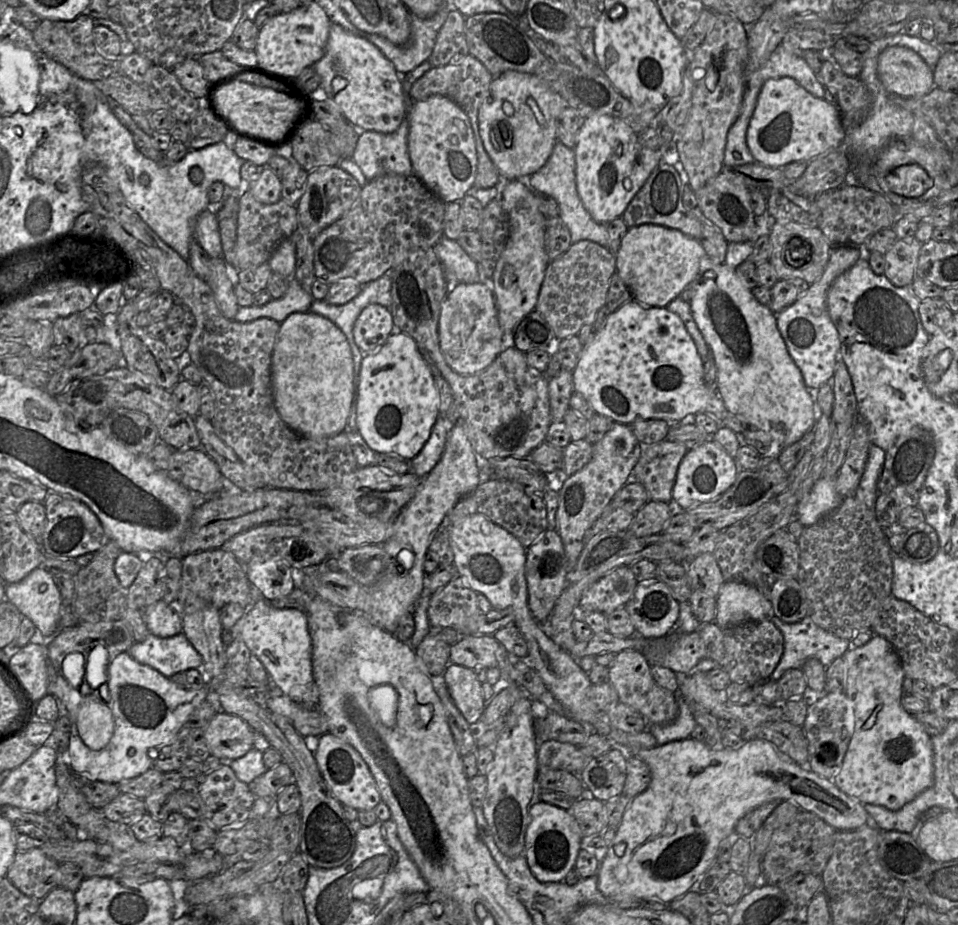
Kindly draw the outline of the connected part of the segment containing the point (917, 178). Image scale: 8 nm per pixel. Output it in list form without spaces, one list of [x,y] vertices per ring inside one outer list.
[[[916,164],[896,167],[884,179],[891,192],[908,198],[922,196],[931,186],[927,172]]]

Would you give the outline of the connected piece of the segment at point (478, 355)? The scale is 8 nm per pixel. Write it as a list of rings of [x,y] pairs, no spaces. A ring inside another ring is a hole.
[[[484,282],[458,283],[442,302],[439,343],[449,366],[461,375],[472,375],[490,365],[501,353],[503,332],[493,291]]]

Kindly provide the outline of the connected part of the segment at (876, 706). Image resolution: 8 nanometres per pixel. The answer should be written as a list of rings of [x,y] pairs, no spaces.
[[[874,635],[865,645],[852,646],[843,658],[845,693],[853,704],[855,728],[840,770],[832,781],[862,804],[899,810],[933,784],[931,736],[901,705],[905,672],[889,641]]]

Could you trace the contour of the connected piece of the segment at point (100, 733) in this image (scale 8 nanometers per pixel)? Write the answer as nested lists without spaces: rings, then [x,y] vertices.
[[[92,695],[82,696],[83,702],[77,713],[77,729],[84,744],[91,750],[97,751],[109,743],[114,732],[114,719],[107,702],[98,702],[94,698]]]

